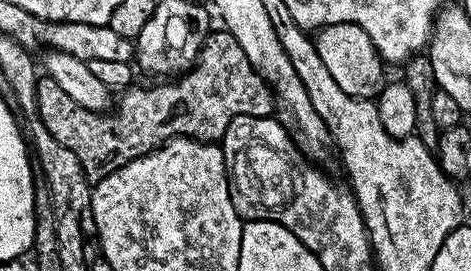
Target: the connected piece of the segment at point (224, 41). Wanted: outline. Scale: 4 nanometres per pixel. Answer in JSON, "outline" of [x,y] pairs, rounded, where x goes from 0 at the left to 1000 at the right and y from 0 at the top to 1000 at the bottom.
{"outline":[[[478,103],[456,107],[437,129],[437,155],[420,196],[420,225],[393,273],[338,303],[344,303],[338,317],[287,314],[285,362],[259,362],[253,376],[248,365],[246,399],[231,417],[206,421],[187,399],[170,399],[170,384],[161,384],[161,369],[153,369],[153,354],[144,354],[144,339],[119,310],[119,295],[89,280],[76,325],[81,424],[93,472],[102,472],[102,487],[110,487],[110,502],[119,502],[136,546],[153,546],[185,657],[206,664],[229,653],[236,635],[270,613],[280,590],[321,568],[365,509],[414,509],[420,524],[461,528],[476,509],[497,428],[569,435],[582,421],[582,351],[573,343],[571,317],[544,266],[544,251],[527,236],[527,207],[518,207],[518,177],[501,162],[501,133],[486,125]]]}

